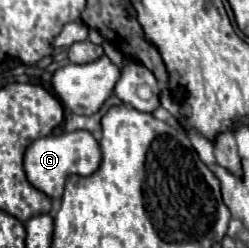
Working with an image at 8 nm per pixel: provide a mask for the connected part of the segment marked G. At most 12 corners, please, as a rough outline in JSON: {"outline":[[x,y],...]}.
{"outline":[[88,130],[38,138],[24,154],[28,182],[60,200],[72,172],[100,168]]}

